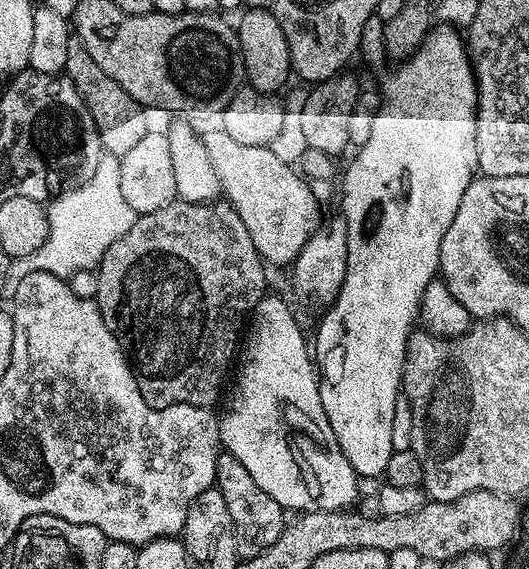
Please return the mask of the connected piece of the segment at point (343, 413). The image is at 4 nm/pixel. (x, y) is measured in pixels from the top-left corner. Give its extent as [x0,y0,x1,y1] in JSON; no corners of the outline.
[315,24,479,479]

